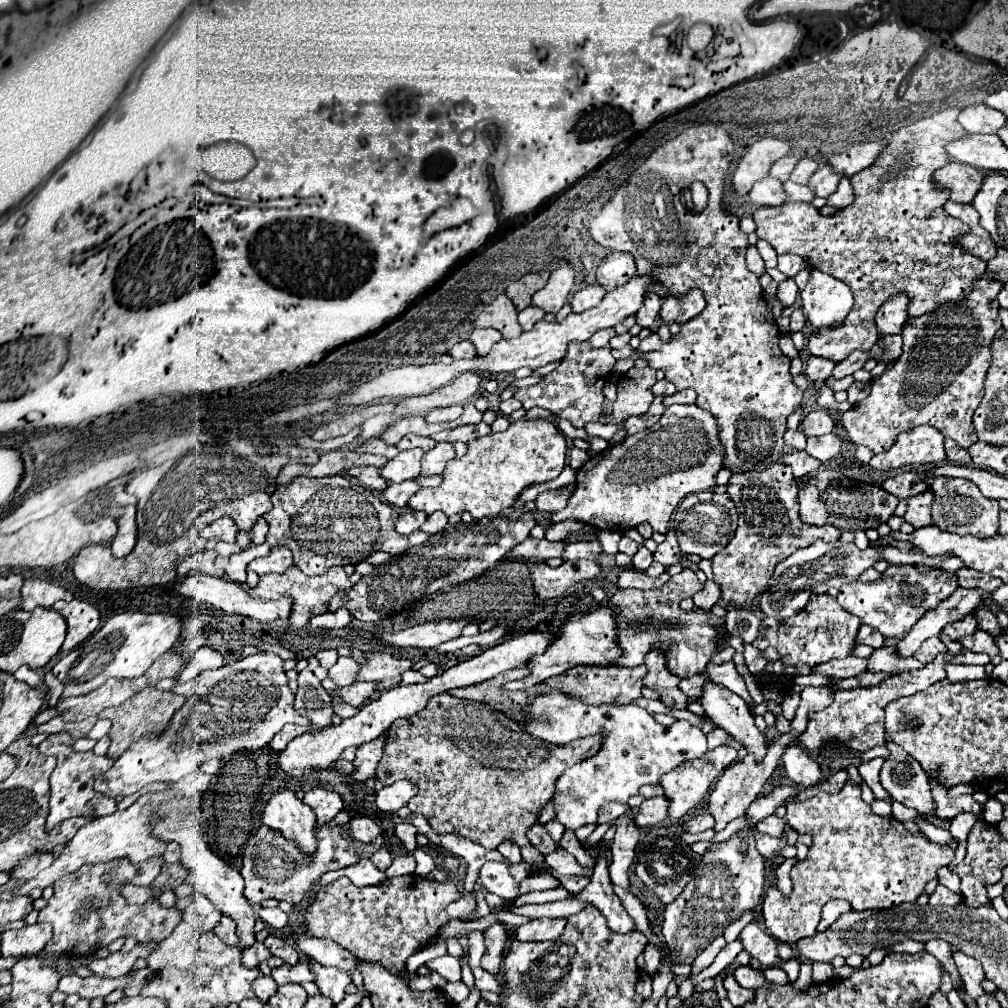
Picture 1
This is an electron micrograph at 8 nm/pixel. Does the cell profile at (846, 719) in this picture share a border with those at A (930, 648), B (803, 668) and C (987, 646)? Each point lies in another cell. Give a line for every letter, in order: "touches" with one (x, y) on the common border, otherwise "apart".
A: touches (936, 657)
B: apart
C: touches (978, 652)

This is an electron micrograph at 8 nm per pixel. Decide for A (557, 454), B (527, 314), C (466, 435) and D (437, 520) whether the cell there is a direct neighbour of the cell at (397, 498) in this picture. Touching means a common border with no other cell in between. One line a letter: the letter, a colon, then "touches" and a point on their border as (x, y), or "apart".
A: touches (412, 495)
B: apart
C: apart
D: apart

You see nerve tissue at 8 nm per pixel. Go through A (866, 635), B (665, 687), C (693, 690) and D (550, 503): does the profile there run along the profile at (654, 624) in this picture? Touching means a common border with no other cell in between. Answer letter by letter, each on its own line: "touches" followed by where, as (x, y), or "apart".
A: apart
B: touches (665, 660)
C: touches (692, 675)
D: apart

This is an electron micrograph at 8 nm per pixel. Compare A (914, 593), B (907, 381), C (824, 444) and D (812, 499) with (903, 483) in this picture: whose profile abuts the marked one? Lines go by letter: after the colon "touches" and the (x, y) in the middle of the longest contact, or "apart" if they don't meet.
A: apart
B: apart
C: apart
D: touches (890, 492)

